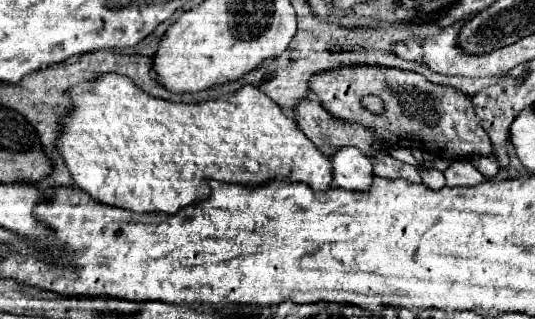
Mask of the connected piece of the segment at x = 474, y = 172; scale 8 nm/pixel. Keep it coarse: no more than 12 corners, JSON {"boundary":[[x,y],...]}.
{"boundary":[[467,160],[447,168],[447,186],[475,186],[485,176]]}

